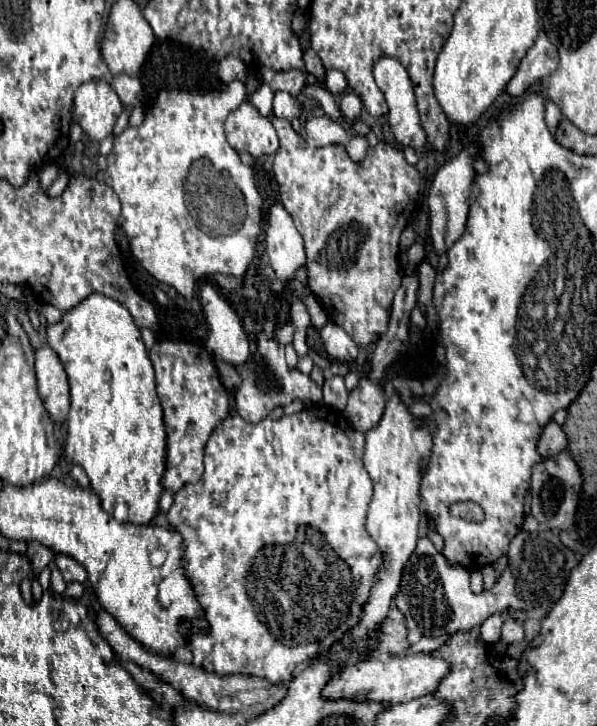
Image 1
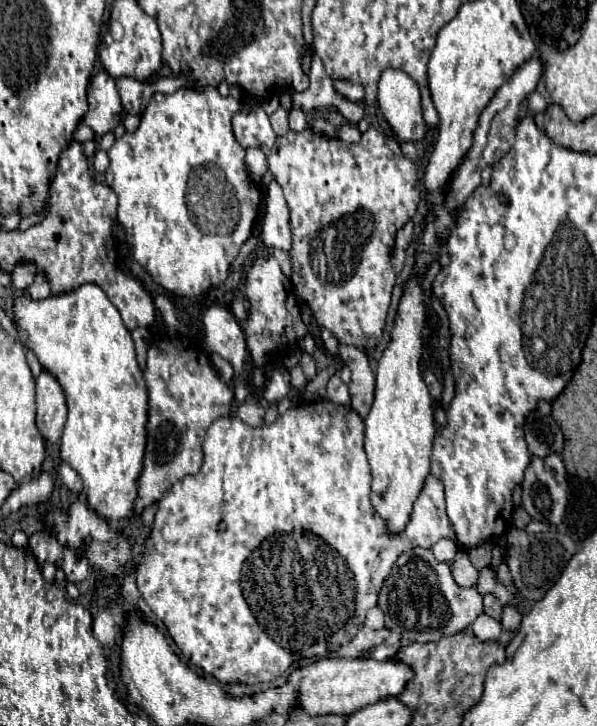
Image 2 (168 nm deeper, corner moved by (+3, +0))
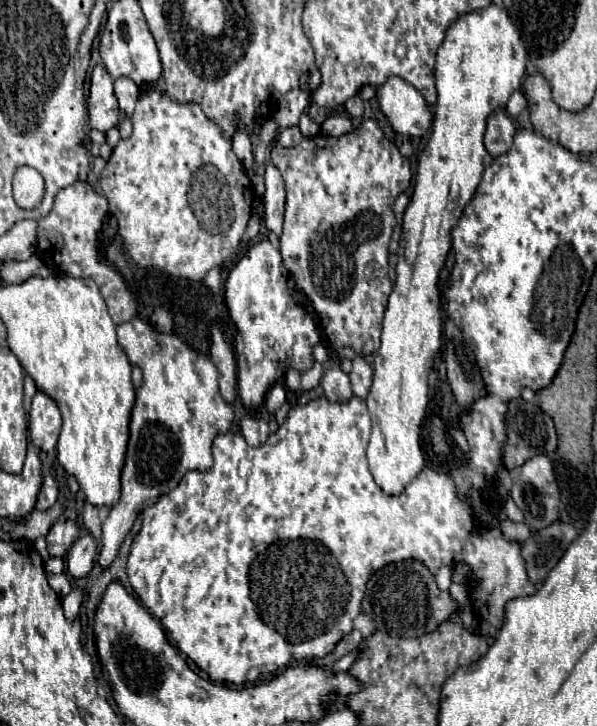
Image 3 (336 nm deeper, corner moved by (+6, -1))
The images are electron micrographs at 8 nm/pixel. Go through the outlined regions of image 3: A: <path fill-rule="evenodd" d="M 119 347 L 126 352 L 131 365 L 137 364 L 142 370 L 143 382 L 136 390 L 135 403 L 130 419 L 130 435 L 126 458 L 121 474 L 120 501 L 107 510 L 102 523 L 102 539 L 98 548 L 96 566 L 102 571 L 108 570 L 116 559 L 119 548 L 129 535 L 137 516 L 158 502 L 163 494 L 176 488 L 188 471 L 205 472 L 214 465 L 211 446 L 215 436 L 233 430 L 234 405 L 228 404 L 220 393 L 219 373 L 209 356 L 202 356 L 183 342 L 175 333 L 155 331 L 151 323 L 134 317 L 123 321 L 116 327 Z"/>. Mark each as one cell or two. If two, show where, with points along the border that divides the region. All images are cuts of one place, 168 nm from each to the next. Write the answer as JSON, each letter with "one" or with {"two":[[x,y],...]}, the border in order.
{"A":"one"}

